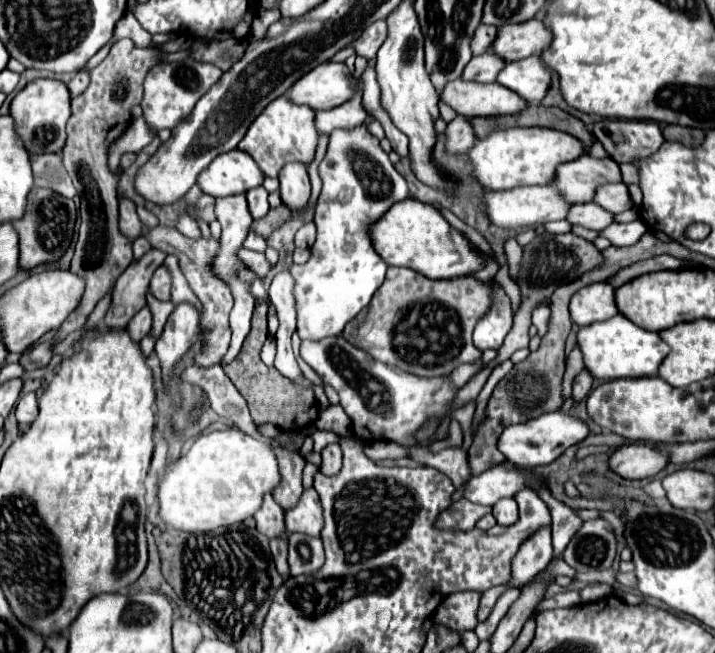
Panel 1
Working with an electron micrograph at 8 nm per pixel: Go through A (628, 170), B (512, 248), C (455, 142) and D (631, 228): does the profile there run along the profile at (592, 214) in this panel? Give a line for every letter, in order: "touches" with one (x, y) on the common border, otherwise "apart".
A: apart
B: apart
C: apart
D: touches (606, 227)

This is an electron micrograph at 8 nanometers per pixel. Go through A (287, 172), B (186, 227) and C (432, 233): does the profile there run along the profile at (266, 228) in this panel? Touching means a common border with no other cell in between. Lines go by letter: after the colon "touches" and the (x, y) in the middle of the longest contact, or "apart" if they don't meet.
A: touches (287, 206)
B: apart
C: apart

